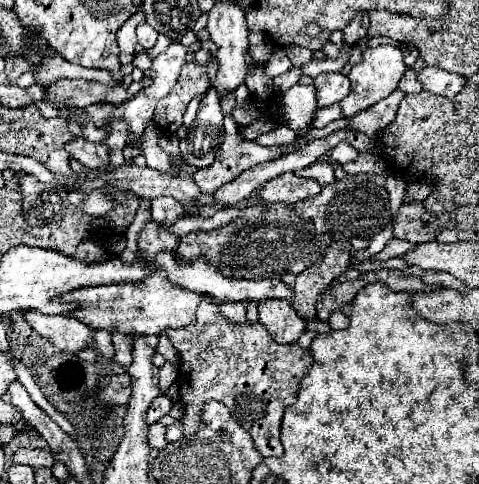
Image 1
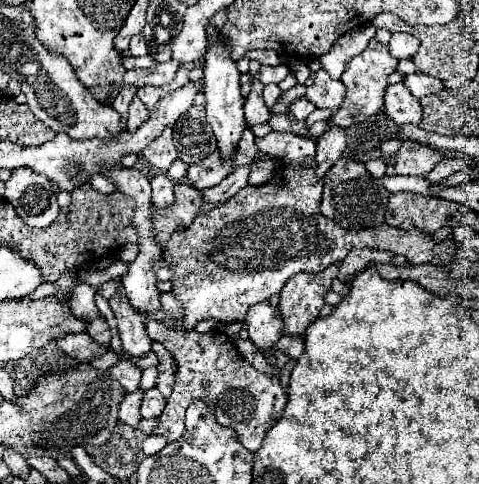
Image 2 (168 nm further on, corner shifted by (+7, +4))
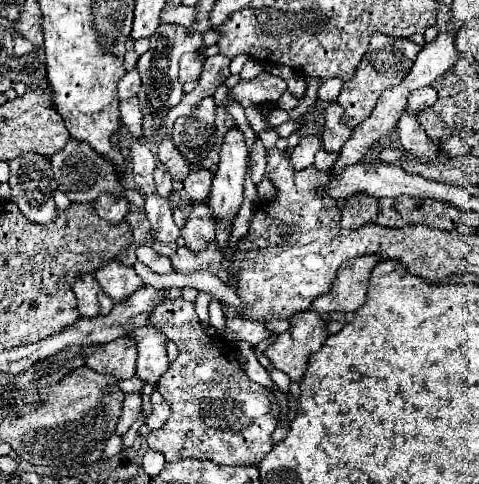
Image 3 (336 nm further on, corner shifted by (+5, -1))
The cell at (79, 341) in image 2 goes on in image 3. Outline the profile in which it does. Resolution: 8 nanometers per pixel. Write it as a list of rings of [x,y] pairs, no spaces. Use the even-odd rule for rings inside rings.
[[[123,336],[107,344],[97,344],[97,348],[85,356],[85,364],[95,372],[131,378],[135,374],[135,340]]]

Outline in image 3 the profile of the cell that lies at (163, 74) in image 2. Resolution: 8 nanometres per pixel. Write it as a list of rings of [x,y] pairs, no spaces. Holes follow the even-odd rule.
[[[185,54],[181,58],[181,76],[179,76],[179,82],[189,82],[189,80],[197,80],[199,78],[199,72],[203,68],[203,62],[199,60],[199,56],[195,54]]]

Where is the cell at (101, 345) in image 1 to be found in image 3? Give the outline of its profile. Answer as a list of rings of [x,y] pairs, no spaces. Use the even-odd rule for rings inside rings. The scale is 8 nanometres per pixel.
[[[83,274],[81,278],[77,278],[77,284],[73,286],[73,292],[77,296],[77,308],[79,308],[79,314],[81,318],[95,318],[99,316],[99,300],[97,300],[97,294],[99,294],[99,284],[93,276],[89,274]]]

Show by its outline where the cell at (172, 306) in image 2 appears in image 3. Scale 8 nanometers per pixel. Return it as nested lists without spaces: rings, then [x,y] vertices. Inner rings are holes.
[[[183,298],[175,300],[163,300],[159,306],[149,316],[151,324],[159,324],[163,332],[173,340],[179,348],[179,356],[175,362],[169,364],[167,372],[159,380],[159,392],[167,400],[171,408],[171,416],[165,422],[163,428],[151,430],[147,434],[147,444],[151,450],[157,450],[165,456],[167,462],[177,462],[181,458],[207,458],[217,464],[229,464],[229,466],[239,466],[239,464],[259,464],[261,458],[273,448],[271,434],[279,424],[279,404],[273,392],[253,380],[241,370],[235,348],[229,346],[225,340],[217,336],[209,336],[201,326],[199,326],[195,306]]]

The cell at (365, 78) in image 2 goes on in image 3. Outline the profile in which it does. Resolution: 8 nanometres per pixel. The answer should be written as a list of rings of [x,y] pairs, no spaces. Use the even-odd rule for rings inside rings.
[[[373,34],[369,50],[381,50],[381,68],[377,68],[373,64],[373,60],[369,56],[365,56],[361,60],[361,64],[357,66],[355,74],[351,76],[351,80],[347,80],[343,84],[343,90],[341,90],[341,94],[337,98],[337,102],[345,108],[342,121],[352,128],[361,124],[371,114],[371,110],[375,108],[375,102],[377,102],[379,94],[385,88],[391,88],[391,86],[399,84],[403,80],[403,76],[407,76],[413,60],[415,60],[415,56],[421,50],[421,46],[417,46],[417,44],[413,44],[411,40],[405,40],[405,38],[391,38],[391,36],[385,36],[385,34]]]

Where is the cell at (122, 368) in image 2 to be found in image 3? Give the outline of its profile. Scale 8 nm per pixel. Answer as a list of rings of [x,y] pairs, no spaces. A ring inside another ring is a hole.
[[[131,392],[131,394],[125,394],[125,402],[123,402],[123,410],[121,410],[121,416],[119,416],[119,422],[117,422],[117,434],[125,434],[127,428],[133,424],[133,420],[137,418],[141,410],[141,398],[137,392]]]

